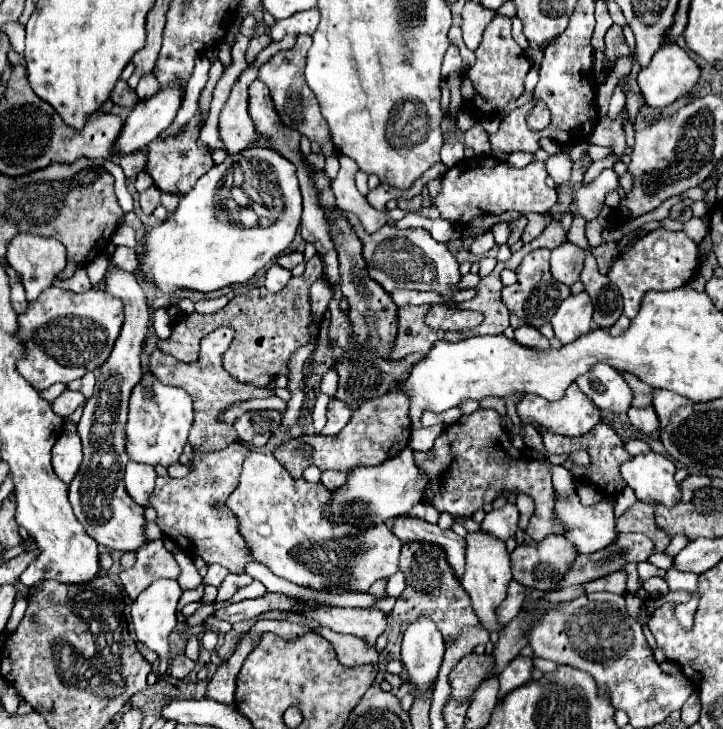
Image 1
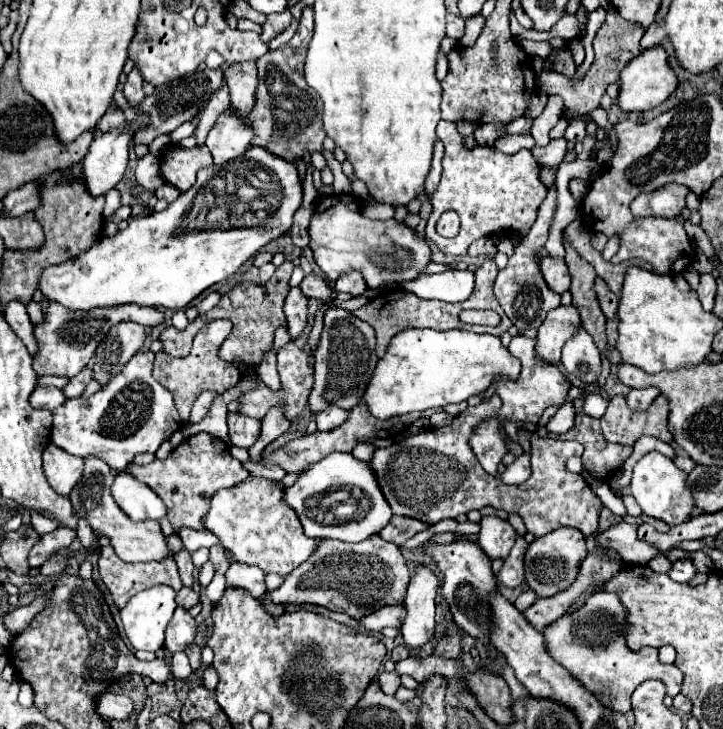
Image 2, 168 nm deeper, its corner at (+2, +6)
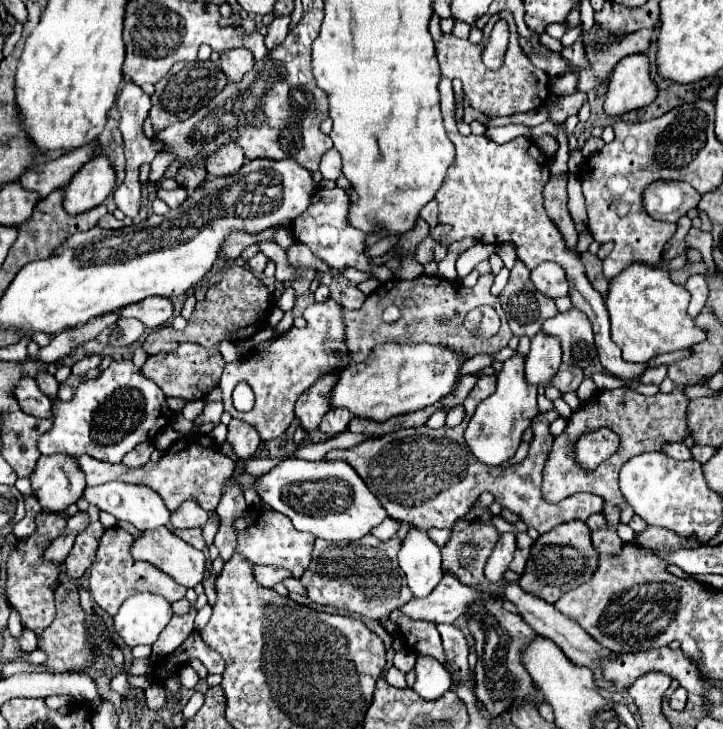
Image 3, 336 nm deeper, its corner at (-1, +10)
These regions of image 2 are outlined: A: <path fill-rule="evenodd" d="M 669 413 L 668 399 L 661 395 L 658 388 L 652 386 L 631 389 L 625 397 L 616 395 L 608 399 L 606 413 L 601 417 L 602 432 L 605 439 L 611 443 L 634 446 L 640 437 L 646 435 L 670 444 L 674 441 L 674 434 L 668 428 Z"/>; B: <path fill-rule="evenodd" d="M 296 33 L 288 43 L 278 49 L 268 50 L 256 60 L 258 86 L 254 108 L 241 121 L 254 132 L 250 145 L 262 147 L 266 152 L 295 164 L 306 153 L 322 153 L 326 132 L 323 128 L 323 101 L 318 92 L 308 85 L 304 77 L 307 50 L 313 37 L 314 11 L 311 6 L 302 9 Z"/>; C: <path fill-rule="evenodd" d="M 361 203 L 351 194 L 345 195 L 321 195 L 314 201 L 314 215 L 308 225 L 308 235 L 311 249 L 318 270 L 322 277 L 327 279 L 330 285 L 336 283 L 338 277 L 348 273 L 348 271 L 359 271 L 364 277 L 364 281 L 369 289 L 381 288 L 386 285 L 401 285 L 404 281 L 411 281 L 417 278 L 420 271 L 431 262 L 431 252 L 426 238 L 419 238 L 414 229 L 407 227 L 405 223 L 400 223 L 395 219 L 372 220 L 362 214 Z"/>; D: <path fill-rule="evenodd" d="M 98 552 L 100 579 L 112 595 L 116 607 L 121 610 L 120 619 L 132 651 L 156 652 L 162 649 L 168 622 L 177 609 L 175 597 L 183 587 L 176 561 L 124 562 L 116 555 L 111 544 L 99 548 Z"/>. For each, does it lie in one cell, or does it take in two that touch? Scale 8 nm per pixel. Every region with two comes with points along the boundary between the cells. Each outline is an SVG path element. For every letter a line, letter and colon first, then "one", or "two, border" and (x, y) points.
A: two, border (660, 393), (649, 405), (636, 409), (626, 402), (625, 396)
B: one
C: one
D: two, border (176, 592), (166, 584), (156, 584), (137, 592), (121, 610)

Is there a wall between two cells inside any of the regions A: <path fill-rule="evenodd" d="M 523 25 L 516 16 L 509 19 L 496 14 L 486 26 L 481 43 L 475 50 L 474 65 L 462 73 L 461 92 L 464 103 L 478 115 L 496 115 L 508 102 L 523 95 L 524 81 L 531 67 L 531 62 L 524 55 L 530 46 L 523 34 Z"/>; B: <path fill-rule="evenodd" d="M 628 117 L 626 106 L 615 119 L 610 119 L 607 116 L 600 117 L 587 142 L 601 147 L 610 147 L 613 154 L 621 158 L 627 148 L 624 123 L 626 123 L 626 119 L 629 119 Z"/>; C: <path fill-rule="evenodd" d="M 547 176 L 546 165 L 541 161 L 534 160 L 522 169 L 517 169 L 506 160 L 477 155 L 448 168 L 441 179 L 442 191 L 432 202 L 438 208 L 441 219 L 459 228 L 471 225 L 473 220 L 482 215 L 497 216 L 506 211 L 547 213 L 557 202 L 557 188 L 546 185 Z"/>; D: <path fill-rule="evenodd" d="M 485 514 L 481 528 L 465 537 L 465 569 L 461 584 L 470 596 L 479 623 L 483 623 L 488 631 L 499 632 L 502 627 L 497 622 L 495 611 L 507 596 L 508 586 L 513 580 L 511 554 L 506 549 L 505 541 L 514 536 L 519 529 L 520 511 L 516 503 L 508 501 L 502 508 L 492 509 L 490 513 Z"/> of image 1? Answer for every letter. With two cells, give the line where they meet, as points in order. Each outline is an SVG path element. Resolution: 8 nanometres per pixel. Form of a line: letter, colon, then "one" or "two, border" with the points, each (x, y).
A: two, border (510, 19), (510, 33), (515, 42), (524, 51)
B: one
C: one
D: two, border (481, 528), (493, 535), (504, 542)

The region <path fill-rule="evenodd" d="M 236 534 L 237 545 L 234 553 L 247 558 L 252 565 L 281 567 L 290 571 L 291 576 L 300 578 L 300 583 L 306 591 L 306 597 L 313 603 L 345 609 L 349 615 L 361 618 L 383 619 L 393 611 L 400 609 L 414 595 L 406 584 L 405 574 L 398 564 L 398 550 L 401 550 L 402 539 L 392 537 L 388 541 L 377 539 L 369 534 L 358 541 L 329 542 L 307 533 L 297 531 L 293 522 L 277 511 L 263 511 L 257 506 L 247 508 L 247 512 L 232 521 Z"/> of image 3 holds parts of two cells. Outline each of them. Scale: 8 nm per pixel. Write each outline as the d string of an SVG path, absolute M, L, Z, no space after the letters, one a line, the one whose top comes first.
M257 506L247 508L247 512L232 521L237 545L234 553L247 558L252 565L281 567L290 571L291 576L301 578L312 559L315 536L297 531L293 522L277 511L263 511Z
M372 534L358 541L329 542L315 538L312 559L300 578L306 597L319 605L345 609L349 615L369 620L387 619L390 613L414 596L398 564L401 546L399 536L388 541L377 539Z

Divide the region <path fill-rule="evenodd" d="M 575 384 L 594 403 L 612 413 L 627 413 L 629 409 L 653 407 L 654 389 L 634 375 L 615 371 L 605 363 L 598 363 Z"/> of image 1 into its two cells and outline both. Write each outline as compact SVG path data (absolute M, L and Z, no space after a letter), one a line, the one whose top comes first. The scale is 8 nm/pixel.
M598 363L588 374L576 379L575 384L594 403L594 406L612 413L627 413L632 408L632 388L621 372L605 363Z
M621 372L621 375L627 380L628 385L632 388L634 400L632 407L634 408L650 408L653 407L654 389L650 385L640 381L634 375Z

